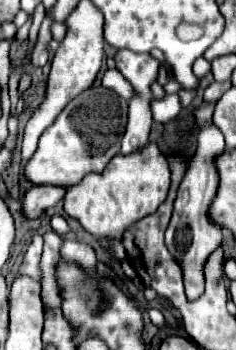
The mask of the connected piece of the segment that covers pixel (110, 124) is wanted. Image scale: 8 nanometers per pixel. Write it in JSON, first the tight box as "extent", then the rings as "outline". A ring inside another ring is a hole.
{"extent":[25,86,127,186],"outline":[[[91,86],[71,100],[55,124],[39,140],[39,148],[27,164],[25,176],[33,184],[73,186],[89,172],[103,172],[121,150],[121,138],[127,124],[127,100],[103,86]]]}

